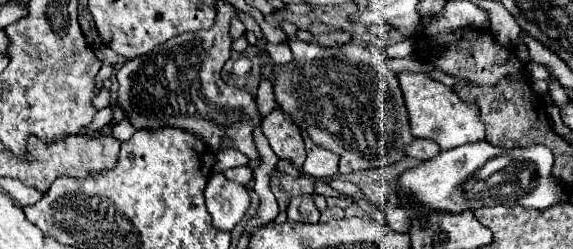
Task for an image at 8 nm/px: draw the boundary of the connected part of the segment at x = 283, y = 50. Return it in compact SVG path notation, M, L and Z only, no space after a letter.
M266 40L266 48L270 52L272 60L277 64L293 64L294 58L288 44L272 45Z

